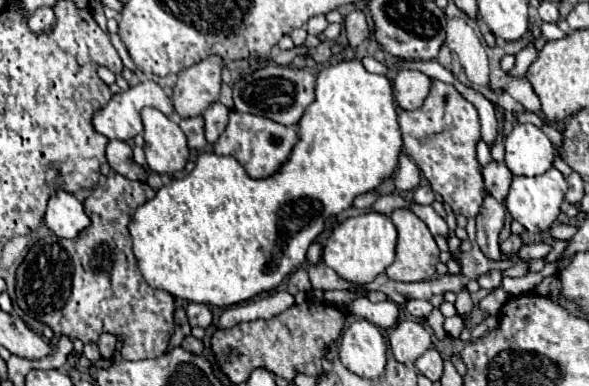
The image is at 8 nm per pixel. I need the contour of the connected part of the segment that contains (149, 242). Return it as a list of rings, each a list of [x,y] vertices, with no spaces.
[[[338,61],[338,63],[326,65],[320,69],[320,73],[316,77],[316,99],[312,105],[306,107],[302,119],[298,121],[298,141],[292,147],[286,163],[282,163],[282,167],[274,175],[270,175],[266,179],[252,179],[246,175],[246,171],[242,169],[242,165],[238,165],[238,161],[234,157],[216,155],[216,153],[200,153],[192,173],[188,173],[182,179],[172,179],[168,185],[164,185],[164,187],[160,187],[160,191],[156,191],[154,199],[146,201],[142,207],[136,209],[128,229],[130,229],[131,239],[134,241],[134,255],[138,259],[138,267],[150,287],[164,289],[164,291],[172,293],[176,299],[214,305],[214,307],[238,305],[238,303],[244,303],[260,293],[272,291],[284,281],[286,275],[290,275],[296,267],[300,267],[304,263],[310,243],[324,231],[326,221],[330,217],[334,217],[342,209],[350,207],[356,195],[370,191],[370,189],[376,189],[384,179],[388,179],[394,173],[394,169],[398,167],[400,151],[402,151],[402,135],[400,135],[400,125],[396,121],[396,107],[394,107],[390,81],[384,75],[368,73],[360,61]]]

